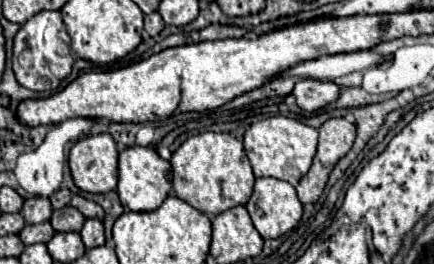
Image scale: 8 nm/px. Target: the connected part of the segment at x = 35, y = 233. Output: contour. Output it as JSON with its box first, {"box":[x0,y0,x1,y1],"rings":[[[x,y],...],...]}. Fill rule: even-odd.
{"box":[18,222,54,244],"rings":[[[42,222],[42,224],[28,224],[24,226],[24,230],[18,234],[22,238],[22,242],[28,244],[36,244],[36,242],[48,242],[54,236],[54,228],[50,226],[50,222]]]}

